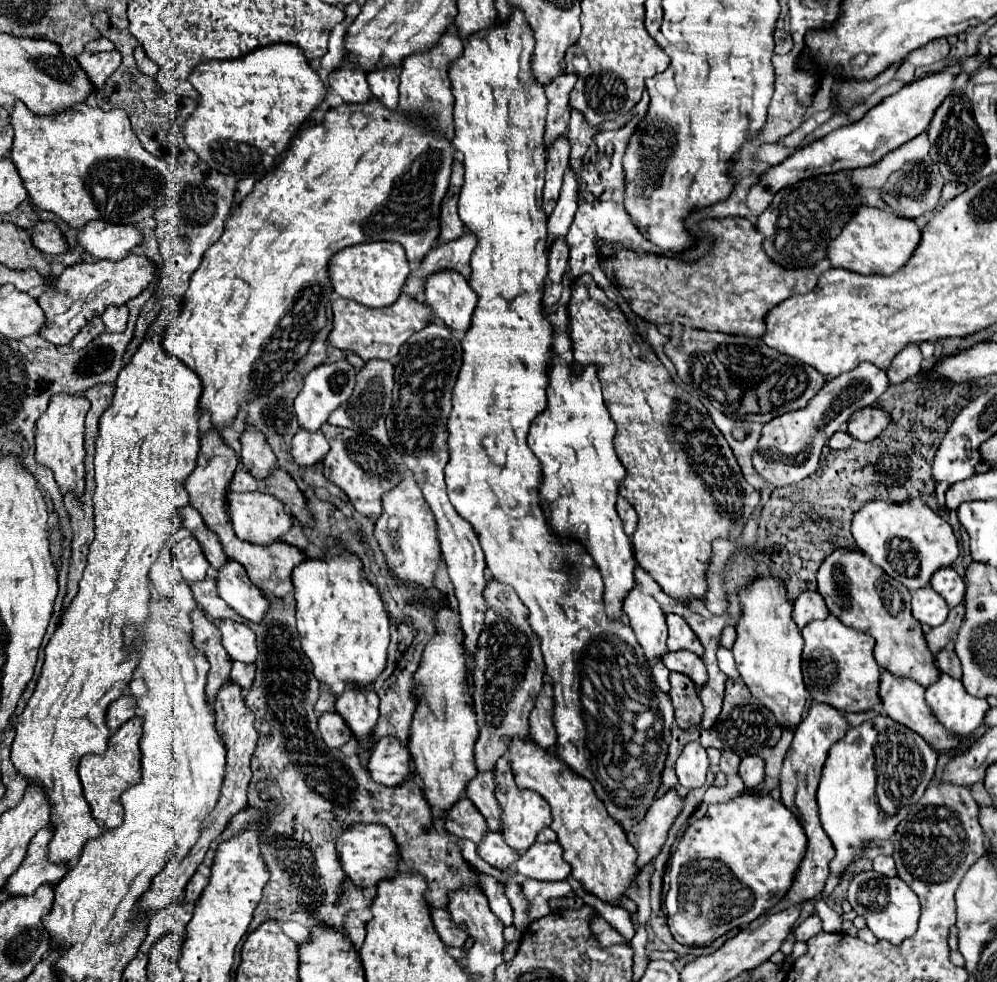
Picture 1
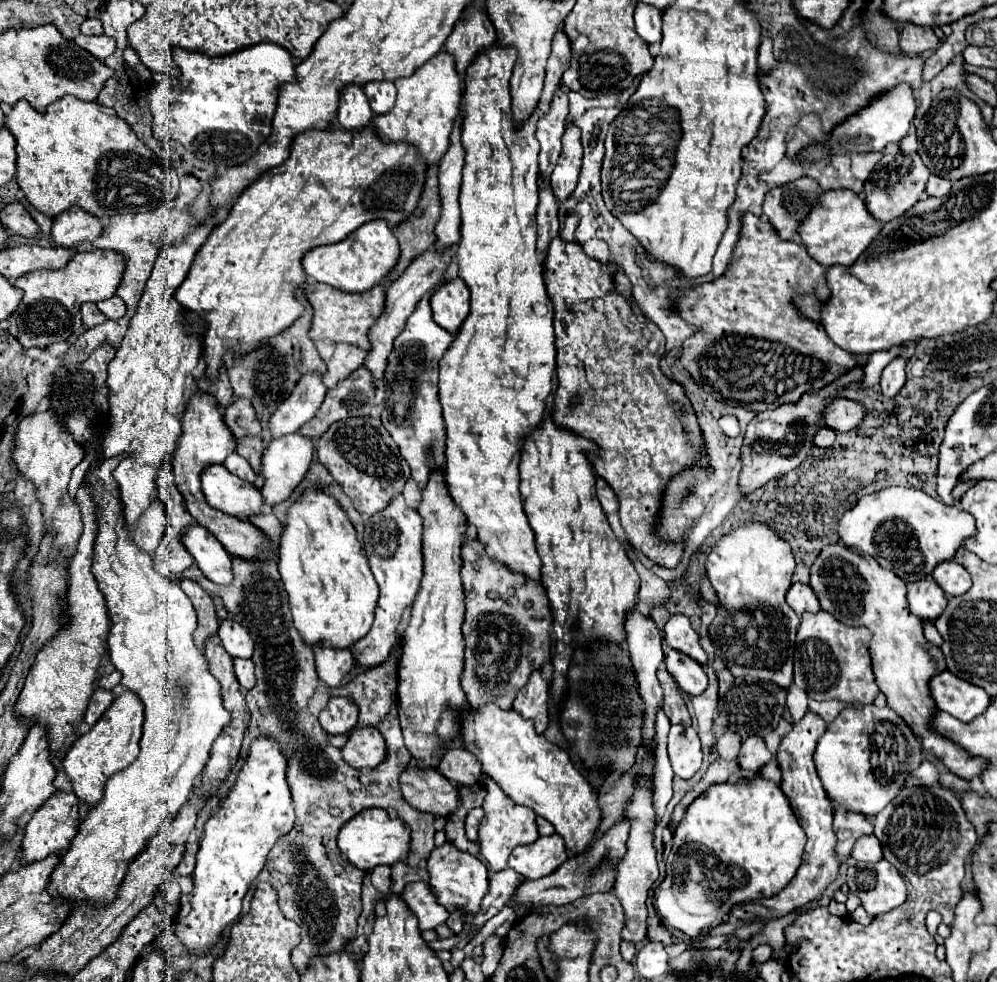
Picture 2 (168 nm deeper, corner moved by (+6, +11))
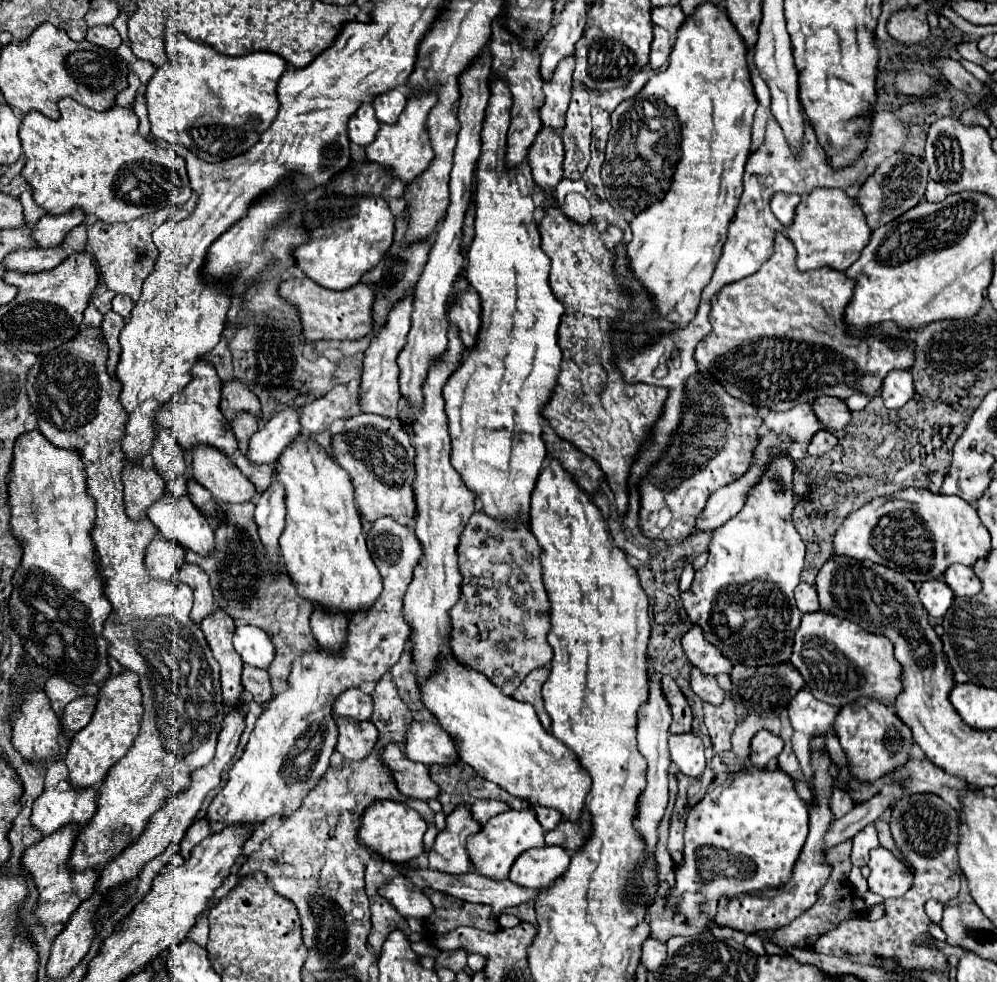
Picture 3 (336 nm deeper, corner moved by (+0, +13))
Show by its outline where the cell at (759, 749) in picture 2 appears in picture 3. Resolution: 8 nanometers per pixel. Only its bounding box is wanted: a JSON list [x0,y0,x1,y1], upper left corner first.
[670,730,808,922]

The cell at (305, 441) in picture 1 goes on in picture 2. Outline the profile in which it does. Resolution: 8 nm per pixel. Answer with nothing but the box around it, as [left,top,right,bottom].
[262,432,314,506]

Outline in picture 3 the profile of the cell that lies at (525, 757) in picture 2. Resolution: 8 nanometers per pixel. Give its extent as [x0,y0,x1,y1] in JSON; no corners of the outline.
[404,654,590,820]

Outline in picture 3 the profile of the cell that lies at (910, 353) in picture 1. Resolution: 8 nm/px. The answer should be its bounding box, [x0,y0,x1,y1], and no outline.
[882,370,914,410]

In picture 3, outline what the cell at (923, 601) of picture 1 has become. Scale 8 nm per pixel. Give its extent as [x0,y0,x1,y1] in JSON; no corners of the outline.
[918,580,954,618]

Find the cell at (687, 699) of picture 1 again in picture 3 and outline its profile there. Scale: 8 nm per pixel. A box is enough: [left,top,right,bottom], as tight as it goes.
[662,676,692,734]

